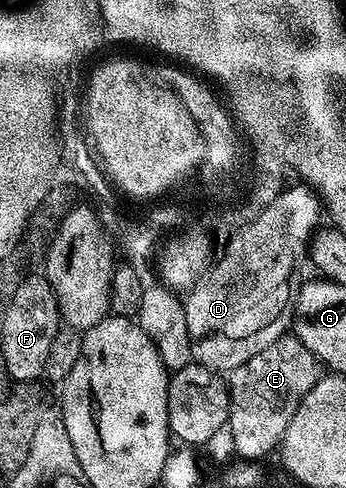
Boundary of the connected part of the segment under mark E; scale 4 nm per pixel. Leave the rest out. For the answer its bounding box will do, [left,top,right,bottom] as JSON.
[226,333,318,461]

